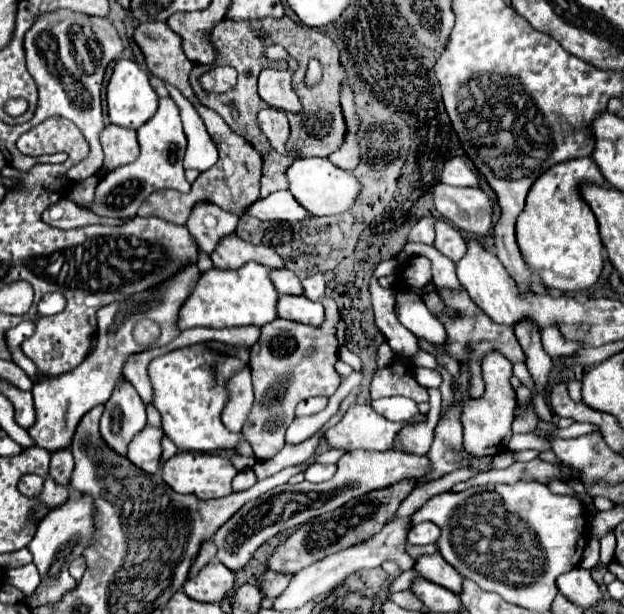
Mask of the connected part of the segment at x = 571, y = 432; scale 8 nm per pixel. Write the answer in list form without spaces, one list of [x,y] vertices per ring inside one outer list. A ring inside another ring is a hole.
[[[574,422],[570,427],[564,429],[556,429],[552,432],[549,432],[553,437],[560,438],[576,438],[584,433],[592,433],[592,431],[600,431],[600,427],[596,427],[596,425],[592,425],[592,423],[579,423]]]

